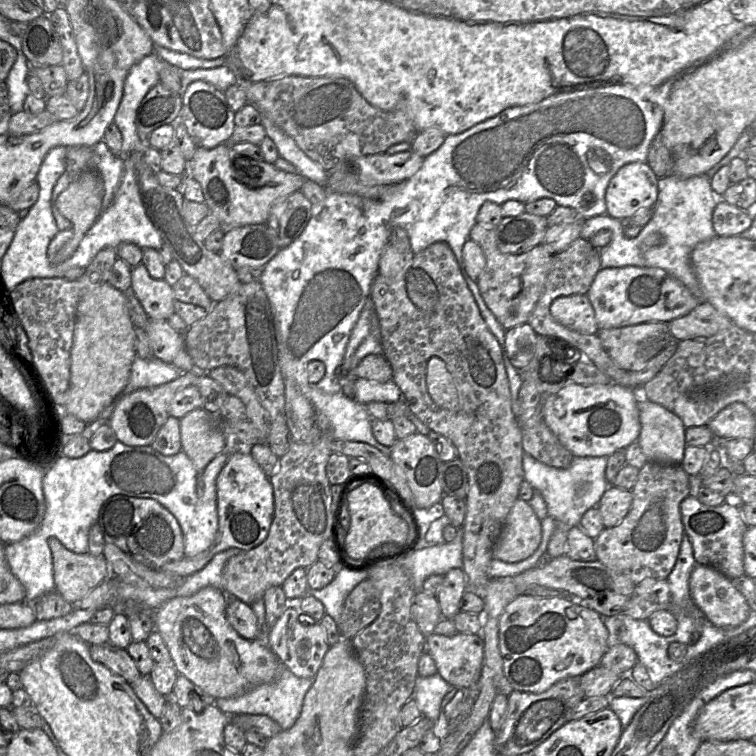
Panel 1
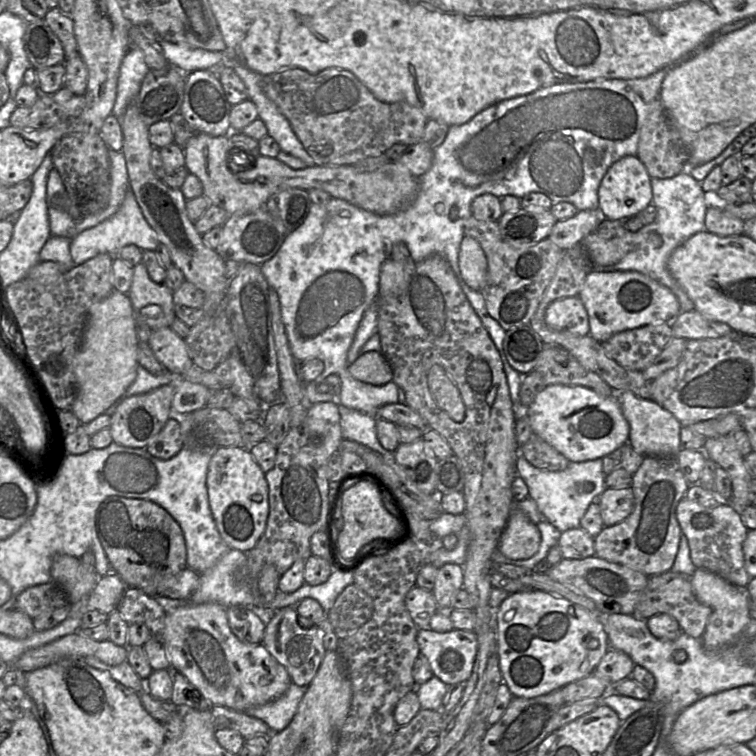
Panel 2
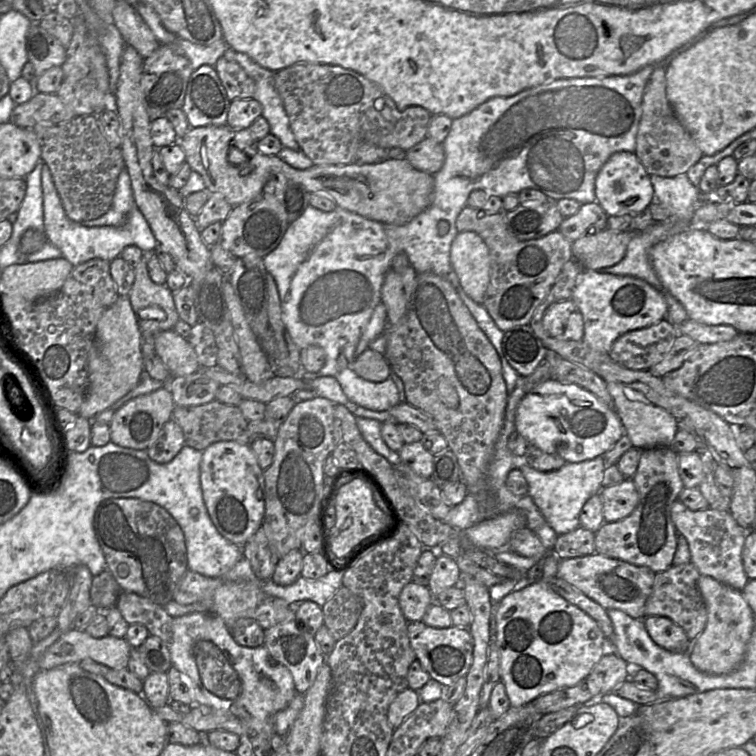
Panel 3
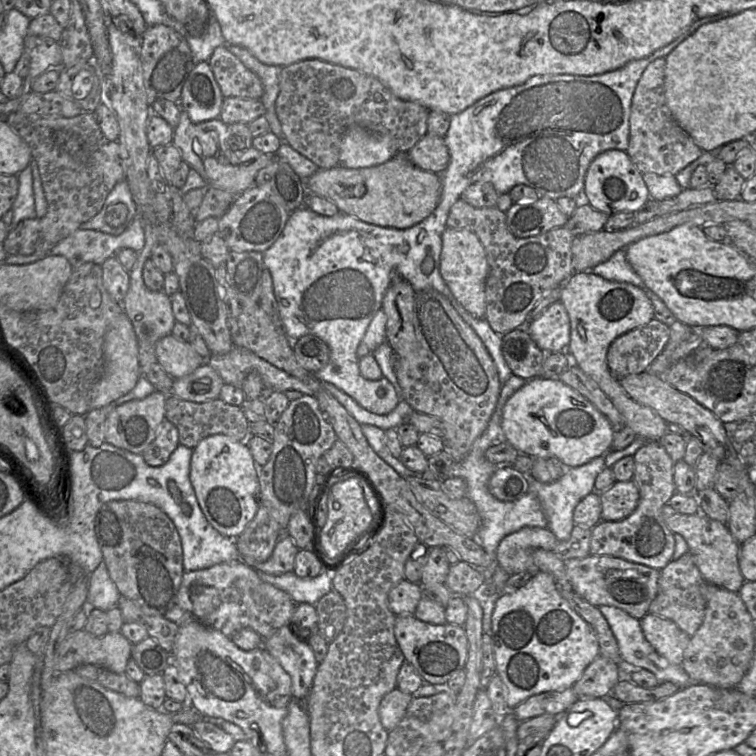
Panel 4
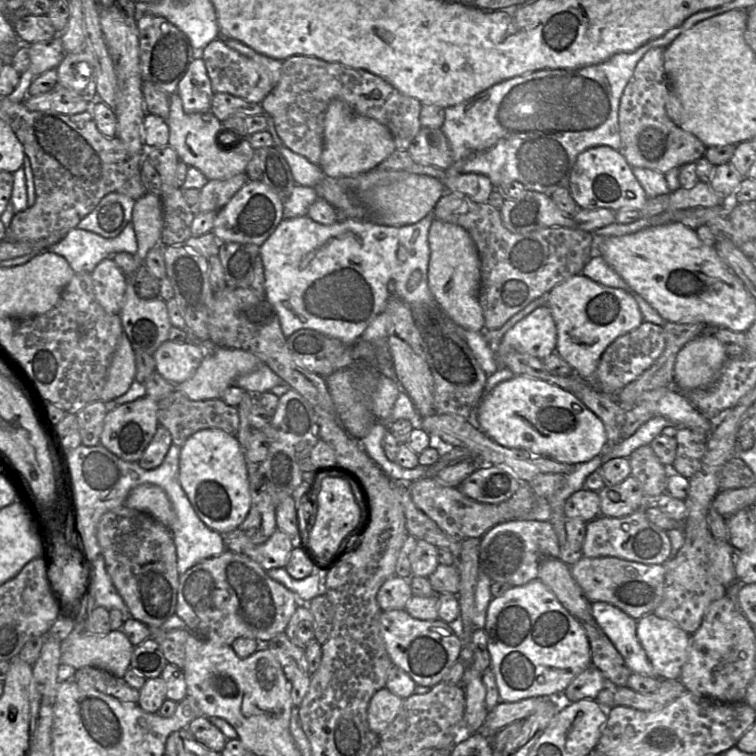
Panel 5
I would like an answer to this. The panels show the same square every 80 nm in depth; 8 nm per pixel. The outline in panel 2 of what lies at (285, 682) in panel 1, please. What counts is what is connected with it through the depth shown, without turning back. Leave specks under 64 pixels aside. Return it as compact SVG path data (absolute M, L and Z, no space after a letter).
M291 682L288 689L279 698L266 704L252 707L245 712L252 717L263 720L272 733L280 732L291 722L305 690L306 687L298 686Z

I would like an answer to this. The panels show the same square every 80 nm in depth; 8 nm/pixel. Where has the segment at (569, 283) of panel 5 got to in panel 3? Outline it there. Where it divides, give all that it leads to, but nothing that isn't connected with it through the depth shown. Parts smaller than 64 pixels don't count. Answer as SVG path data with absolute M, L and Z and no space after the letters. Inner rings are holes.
M583 270L571 300L583 317L582 341L601 353L609 353L613 342L624 333L665 320L667 312L664 296L646 281L596 270ZM606 382L612 397L614 410L629 437L632 447L644 450L654 447L670 447L678 431L677 420L666 410L648 402L640 393L618 383Z

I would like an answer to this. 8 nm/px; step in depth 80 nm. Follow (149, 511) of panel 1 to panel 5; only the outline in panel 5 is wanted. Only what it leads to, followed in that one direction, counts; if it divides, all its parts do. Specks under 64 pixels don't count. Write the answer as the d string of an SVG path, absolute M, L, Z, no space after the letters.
M123 505L101 516L97 538L106 571L126 604L129 616L150 629L160 628L175 614L180 577L170 529L150 514Z

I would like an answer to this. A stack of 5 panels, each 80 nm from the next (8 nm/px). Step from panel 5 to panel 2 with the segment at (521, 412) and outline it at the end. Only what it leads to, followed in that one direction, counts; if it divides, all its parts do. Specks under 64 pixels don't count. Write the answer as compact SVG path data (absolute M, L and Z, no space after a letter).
M548 385L536 395L533 402L526 408L526 414L532 433L546 441L571 462L603 458L629 441L629 423L622 414L615 393L612 397L604 397L583 386Z

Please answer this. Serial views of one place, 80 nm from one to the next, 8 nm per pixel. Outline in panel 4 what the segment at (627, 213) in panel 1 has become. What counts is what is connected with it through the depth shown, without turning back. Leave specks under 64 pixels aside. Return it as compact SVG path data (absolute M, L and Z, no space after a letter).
M611 149L600 153L591 162L584 180L584 199L594 209L610 216L619 212L638 211L650 199L650 195L642 173L626 151Z

